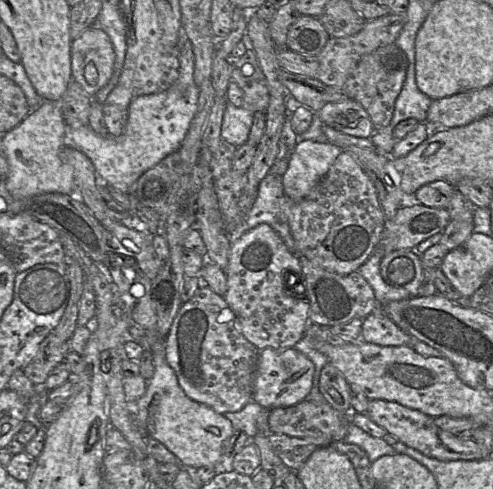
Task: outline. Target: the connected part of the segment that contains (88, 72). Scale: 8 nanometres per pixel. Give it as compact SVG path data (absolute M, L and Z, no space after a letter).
M90 27L71 44L71 73L90 96L110 80L115 63L115 51L110 37L100 28Z

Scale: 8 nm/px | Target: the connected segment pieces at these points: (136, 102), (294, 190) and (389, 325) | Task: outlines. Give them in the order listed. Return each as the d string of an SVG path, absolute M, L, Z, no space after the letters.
M182 27L176 47L178 79L163 92L135 97L129 105L126 127L121 135L101 137L89 125L67 130L65 145L74 146L84 153L94 165L98 178L122 193L134 194L134 186L144 172L178 151L196 114L199 87L193 80L194 55Z
M304 140L297 143L282 178L287 197L291 201L306 198L342 151L342 148L329 142Z
M381 309L362 320L361 340L379 346L411 345L413 339L400 329Z

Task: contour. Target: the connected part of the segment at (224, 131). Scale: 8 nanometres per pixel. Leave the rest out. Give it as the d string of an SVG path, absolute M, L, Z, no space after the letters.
M227 102L221 126L221 138L237 148L247 142L254 113Z

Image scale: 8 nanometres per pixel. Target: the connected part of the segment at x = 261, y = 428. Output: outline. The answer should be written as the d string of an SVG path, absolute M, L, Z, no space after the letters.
M251 400L240 411L227 412L223 415L231 421L234 430L242 431L250 439L253 439L259 432L270 432L268 427L269 410Z

